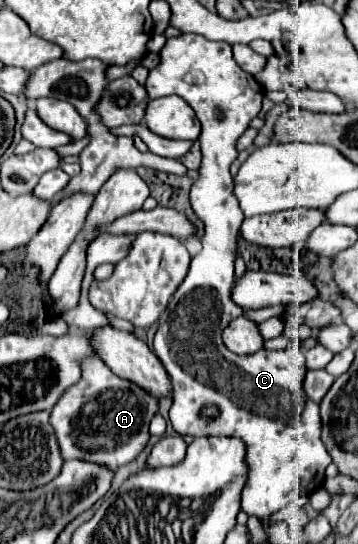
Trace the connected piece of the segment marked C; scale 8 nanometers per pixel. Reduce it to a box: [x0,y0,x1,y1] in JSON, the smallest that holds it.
[146,33,332,523]

